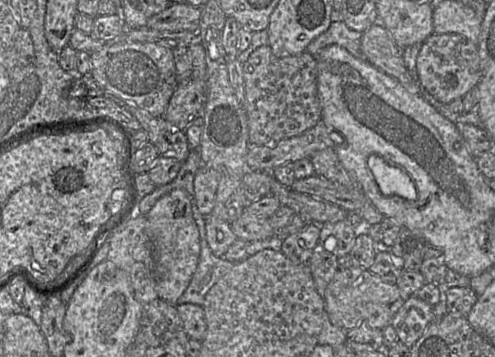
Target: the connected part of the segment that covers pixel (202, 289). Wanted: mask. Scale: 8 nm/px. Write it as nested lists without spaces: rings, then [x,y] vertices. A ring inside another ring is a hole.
[[[194,204],[192,206],[192,214],[199,230],[200,255],[191,281],[183,294],[178,298],[176,305],[190,303],[202,306],[204,298],[211,287],[241,261],[230,262],[223,257],[215,256],[206,240],[205,216],[200,214]]]

